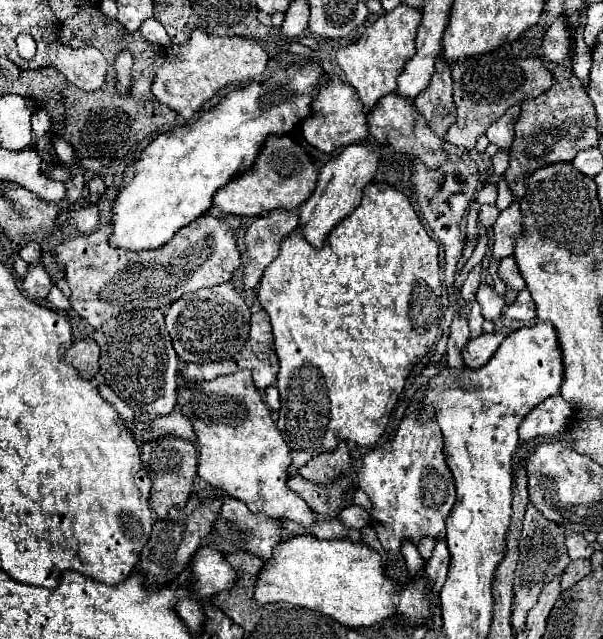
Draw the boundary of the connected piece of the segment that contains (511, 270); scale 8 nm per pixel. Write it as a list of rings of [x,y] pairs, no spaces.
[[[507,256],[499,262],[499,268],[497,268],[497,276],[503,280],[503,284],[507,288],[513,288],[513,290],[523,290],[525,288],[525,282],[521,280],[521,274],[517,270],[517,264],[513,260],[513,256]]]

